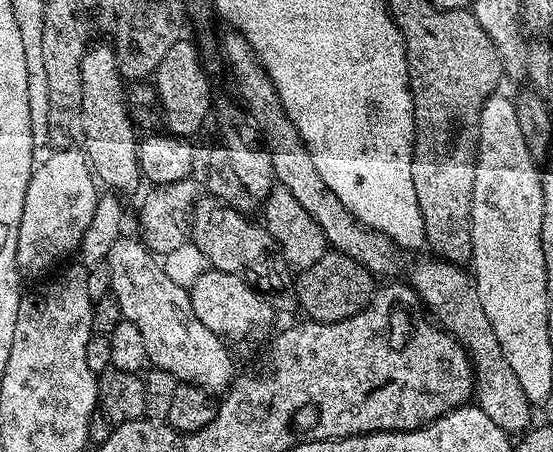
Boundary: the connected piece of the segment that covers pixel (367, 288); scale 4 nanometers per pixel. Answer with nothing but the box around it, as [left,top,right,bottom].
[295,250,378,324]

